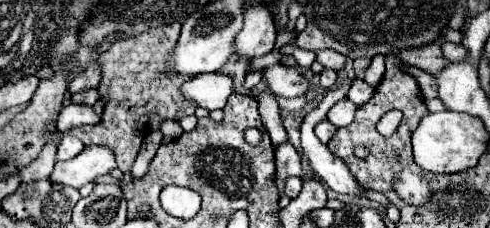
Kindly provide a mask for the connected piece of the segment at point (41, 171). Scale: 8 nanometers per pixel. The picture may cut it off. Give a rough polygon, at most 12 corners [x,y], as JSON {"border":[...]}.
{"border":[[62,133],[46,143],[34,163],[22,169],[22,181],[48,179],[56,163]]}

